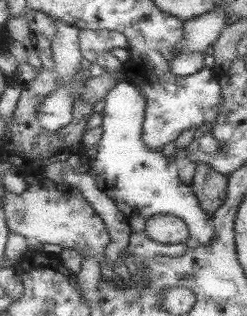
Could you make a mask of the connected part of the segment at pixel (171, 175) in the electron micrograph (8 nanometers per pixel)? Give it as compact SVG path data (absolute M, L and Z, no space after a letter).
M127 79L119 81L107 94L103 110L103 137L96 150L92 152L92 171L98 187L117 207L128 216L147 219L153 215L177 215L185 219L191 235L186 241L189 250L209 245L215 237L215 227L211 216L203 210L201 200L193 192L191 184L185 185L179 177L177 163L172 157L153 150L143 139L147 96L141 88Z

